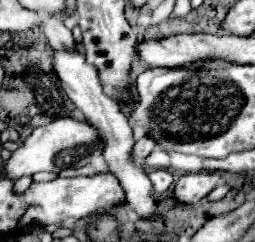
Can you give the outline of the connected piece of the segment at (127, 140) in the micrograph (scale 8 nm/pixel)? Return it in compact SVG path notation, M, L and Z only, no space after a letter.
M68 49L68 51L54 51L52 59L54 59L54 71L62 79L62 89L66 91L66 95L70 97L70 101L88 119L88 123L92 123L100 131L100 137L106 143L106 147L104 147L104 159L108 163L108 169L120 179L122 189L126 191L126 203L140 217L152 217L152 211L156 207L156 201L152 197L152 183L144 175L144 171L132 163L130 149L134 145L134 139L132 139L132 129L128 125L128 117L122 113L120 105L112 97L104 95L96 67L92 67L90 63L86 63L82 51L76 51L76 49L74 51L72 49Z

